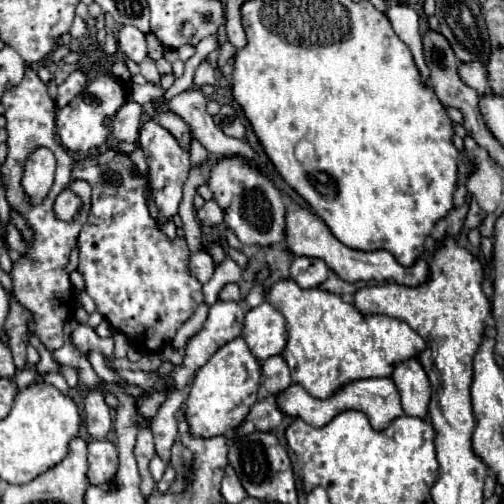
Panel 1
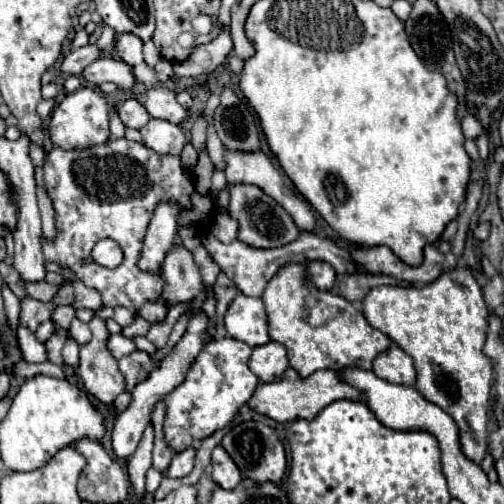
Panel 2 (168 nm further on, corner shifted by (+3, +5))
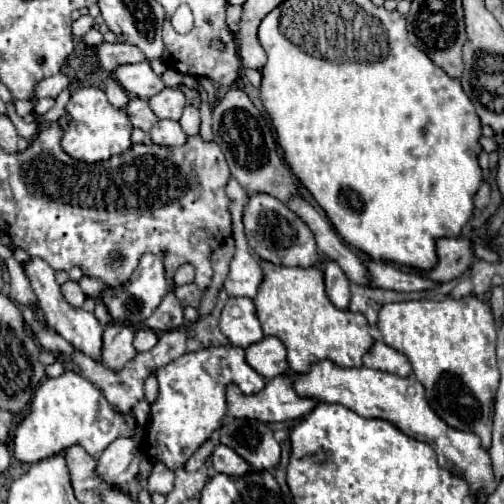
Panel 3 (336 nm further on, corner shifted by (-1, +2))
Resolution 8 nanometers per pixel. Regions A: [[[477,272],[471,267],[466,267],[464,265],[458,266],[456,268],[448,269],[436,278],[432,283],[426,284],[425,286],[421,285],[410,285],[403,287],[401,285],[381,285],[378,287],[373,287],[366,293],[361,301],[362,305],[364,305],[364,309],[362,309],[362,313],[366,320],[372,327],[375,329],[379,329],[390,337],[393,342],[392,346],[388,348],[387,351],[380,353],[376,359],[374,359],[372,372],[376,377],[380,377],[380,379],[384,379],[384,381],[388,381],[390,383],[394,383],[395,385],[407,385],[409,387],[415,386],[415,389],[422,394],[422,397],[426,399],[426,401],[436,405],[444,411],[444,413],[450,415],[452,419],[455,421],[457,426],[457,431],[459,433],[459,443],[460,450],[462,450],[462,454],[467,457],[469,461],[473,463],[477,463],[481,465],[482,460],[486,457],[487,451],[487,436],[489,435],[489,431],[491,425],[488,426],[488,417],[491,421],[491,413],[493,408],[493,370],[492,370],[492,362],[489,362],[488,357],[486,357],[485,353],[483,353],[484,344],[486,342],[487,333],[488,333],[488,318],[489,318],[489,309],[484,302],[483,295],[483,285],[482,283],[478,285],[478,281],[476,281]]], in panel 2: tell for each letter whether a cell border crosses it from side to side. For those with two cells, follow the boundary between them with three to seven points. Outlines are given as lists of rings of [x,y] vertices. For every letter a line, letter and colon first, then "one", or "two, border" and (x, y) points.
A: two, border (393, 344), (397, 344), (411, 358), (416, 373), (415, 385)

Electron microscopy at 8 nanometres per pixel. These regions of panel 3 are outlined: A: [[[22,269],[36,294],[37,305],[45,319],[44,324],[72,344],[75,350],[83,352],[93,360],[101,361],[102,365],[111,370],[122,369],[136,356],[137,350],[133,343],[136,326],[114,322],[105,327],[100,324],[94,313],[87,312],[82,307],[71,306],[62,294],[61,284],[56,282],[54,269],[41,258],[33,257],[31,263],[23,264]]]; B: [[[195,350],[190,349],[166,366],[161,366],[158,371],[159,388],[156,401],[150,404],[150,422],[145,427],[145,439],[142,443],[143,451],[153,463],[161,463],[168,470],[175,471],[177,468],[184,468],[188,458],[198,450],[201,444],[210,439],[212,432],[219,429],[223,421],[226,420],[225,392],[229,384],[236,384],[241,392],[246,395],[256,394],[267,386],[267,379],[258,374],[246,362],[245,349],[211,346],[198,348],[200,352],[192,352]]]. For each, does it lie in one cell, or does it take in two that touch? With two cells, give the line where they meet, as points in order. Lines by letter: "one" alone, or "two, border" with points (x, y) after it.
A: two, border (105, 327), (102, 332), (101, 360)
B: one

